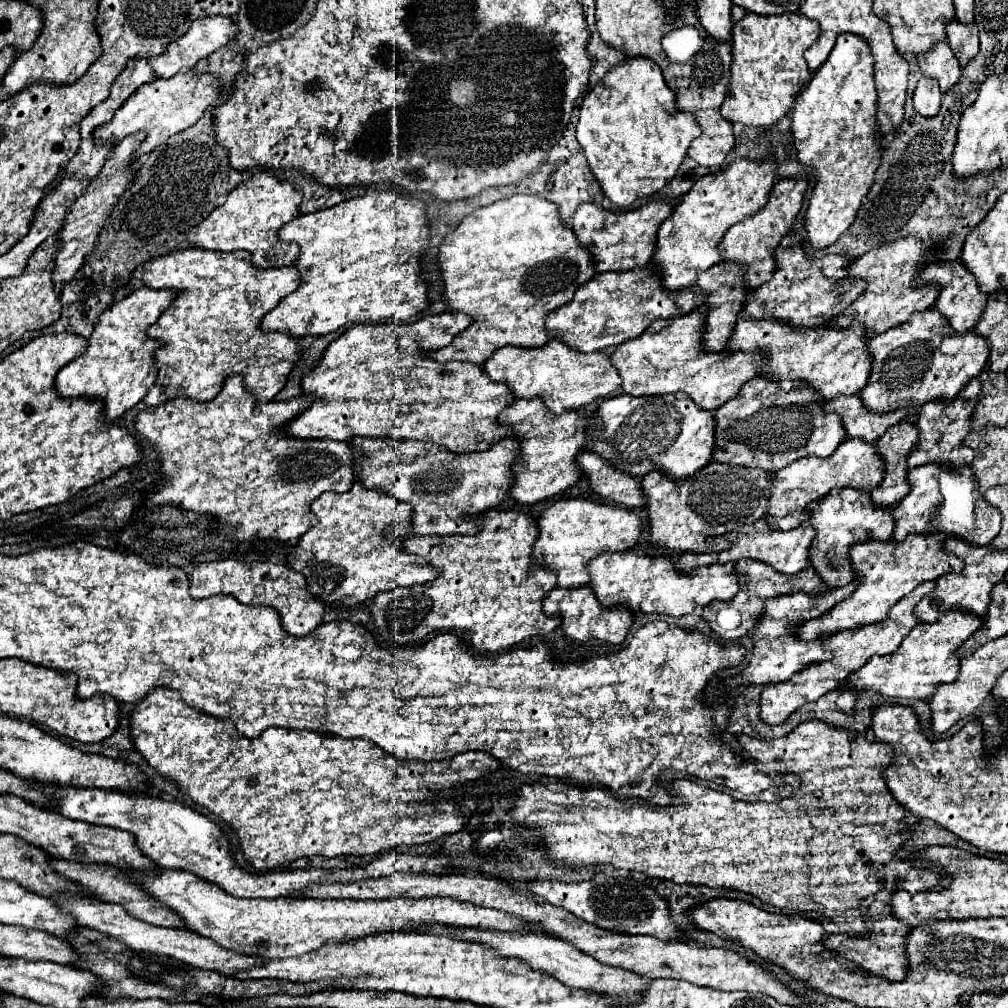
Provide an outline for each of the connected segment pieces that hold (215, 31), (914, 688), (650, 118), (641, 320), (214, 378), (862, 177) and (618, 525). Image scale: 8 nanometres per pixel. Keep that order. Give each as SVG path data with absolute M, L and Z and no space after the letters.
M212 15L212 17L204 17L204 19L196 19L192 23L192 27L188 29L186 35L182 35L178 41L174 41L172 45L168 45L168 49L164 53L160 53L160 57L152 57L148 59L150 67L154 69L156 77L172 77L180 71L190 71L200 59L206 59L208 55L212 55L216 49L230 45L236 39L236 23L230 17L224 15Z
M946 611L944 617L940 617L936 623L926 625L918 623L910 635L902 641L902 645L896 649L896 653L884 655L884 657L872 657L862 669L848 675L846 687L840 691L840 697L836 701L838 709L842 713L852 715L854 705L862 693L878 693L884 697L896 697L896 699L928 699L934 695L936 685L940 683L952 683L958 675L958 655L956 649L980 627L982 619L972 613L962 611Z
M646 57L626 59L604 79L600 79L596 87L584 97L576 125L576 139L584 149L592 175L596 177L596 181L600 181L604 195L618 207L630 207L636 199L652 197L654 193L664 189L664 185L668 185L676 175L688 147L698 135L700 127L696 125L692 115L676 111L672 89L664 83L660 67Z
M648 267L632 269L628 273L598 273L576 289L572 301L548 313L546 333L550 339L562 339L562 343L574 351L594 353L642 335L656 319L690 313L700 307L700 303L702 299L696 285L682 289L680 293L668 293L668 289L660 285L656 273Z
M186 249L176 251L168 255L154 257L152 261L146 261L144 265L138 265L138 269L132 271L130 281L122 283L120 279L114 279L112 293L132 293L132 281L140 279L144 287L150 289L168 289L178 291L170 307L160 315L160 319L148 327L146 335L152 339L158 339L162 345L158 347L158 353L154 353L154 365L158 369L156 383L148 391L148 405L156 407L170 399L174 393L184 393L188 399L206 403L212 399L220 387L224 377L228 375L242 375L246 389L262 389L262 403L270 401L286 383L286 377L292 369L292 365L300 357L298 339L286 335L286 333L262 333L258 329L260 317L264 317L276 303L280 303L282 297L292 293L298 287L300 275L294 267L280 267L280 269L256 269L250 263L248 251L204 251L204 249Z
M844 33L838 37L832 53L826 63L812 75L806 87L800 89L792 109L790 133L794 137L794 147L798 151L798 163L810 167L814 175L814 187L810 203L804 215L804 229L808 233L810 251L820 251L838 241L838 237L852 225L858 207L862 205L864 195L868 193L874 171L880 165L880 139L874 139L876 133L876 87L874 87L874 59L868 51L868 45L862 37Z
M558 499L538 517L536 525L538 539L534 543L530 571L534 573L542 567L550 569L558 579L558 587L562 589L576 589L586 585L586 563L602 553L618 553L630 549L632 545L636 545L642 529L640 517L630 513L628 509L618 505L594 503L588 499Z

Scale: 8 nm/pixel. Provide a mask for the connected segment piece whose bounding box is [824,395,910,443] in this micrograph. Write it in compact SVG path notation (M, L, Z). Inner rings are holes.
M850 395L850 397L838 397L832 401L826 401L824 405L826 413L836 413L846 429L846 435L850 439L858 437L864 443L876 443L880 435L884 435L884 431L890 425L896 425L898 421L906 419L910 409L898 409L892 411L888 415L876 415L872 411L868 411L858 395Z

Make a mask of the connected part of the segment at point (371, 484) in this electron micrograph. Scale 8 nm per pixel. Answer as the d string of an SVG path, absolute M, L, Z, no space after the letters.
M354 437L350 445L360 451L360 455L354 459L352 471L366 489L384 491L398 501L410 503L414 511L412 529L416 535L476 533L478 527L468 521L468 517L480 515L508 497L510 465L518 451L518 443L514 439L504 437L492 445L492 449L468 455L456 455L448 453L444 447L420 443L422 453L412 461L404 459L406 447L402 443L404 441Z

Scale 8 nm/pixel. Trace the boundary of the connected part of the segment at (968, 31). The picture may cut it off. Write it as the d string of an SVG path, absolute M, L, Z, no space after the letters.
M952 21L946 27L946 31L948 31L948 45L952 47L958 63L968 65L968 61L972 61L980 51L976 25L960 25L958 21Z

